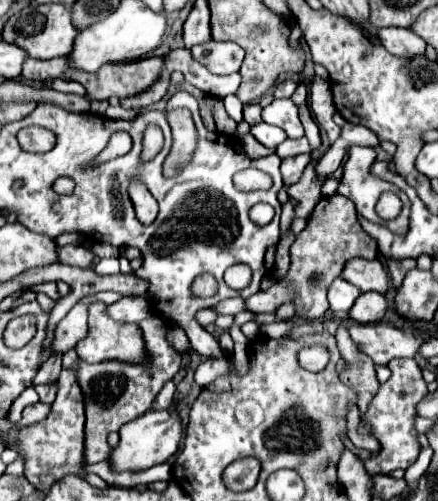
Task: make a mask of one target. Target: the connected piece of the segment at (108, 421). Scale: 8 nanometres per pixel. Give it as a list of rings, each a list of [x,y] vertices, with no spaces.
[[[149,316],[149,318],[145,318],[145,322],[139,322],[139,326],[143,328],[143,338],[145,338],[147,354],[151,358],[151,368],[123,364],[123,362],[85,364],[77,358],[77,354],[73,350],[63,354],[63,366],[75,366],[79,386],[85,394],[85,412],[87,412],[85,462],[87,464],[95,464],[95,462],[101,462],[107,458],[107,454],[109,454],[107,434],[113,430],[119,430],[123,424],[145,414],[151,408],[151,402],[155,400],[155,396],[163,388],[163,384],[169,382],[181,368],[179,352],[175,352],[165,338],[167,324],[157,316]]]

